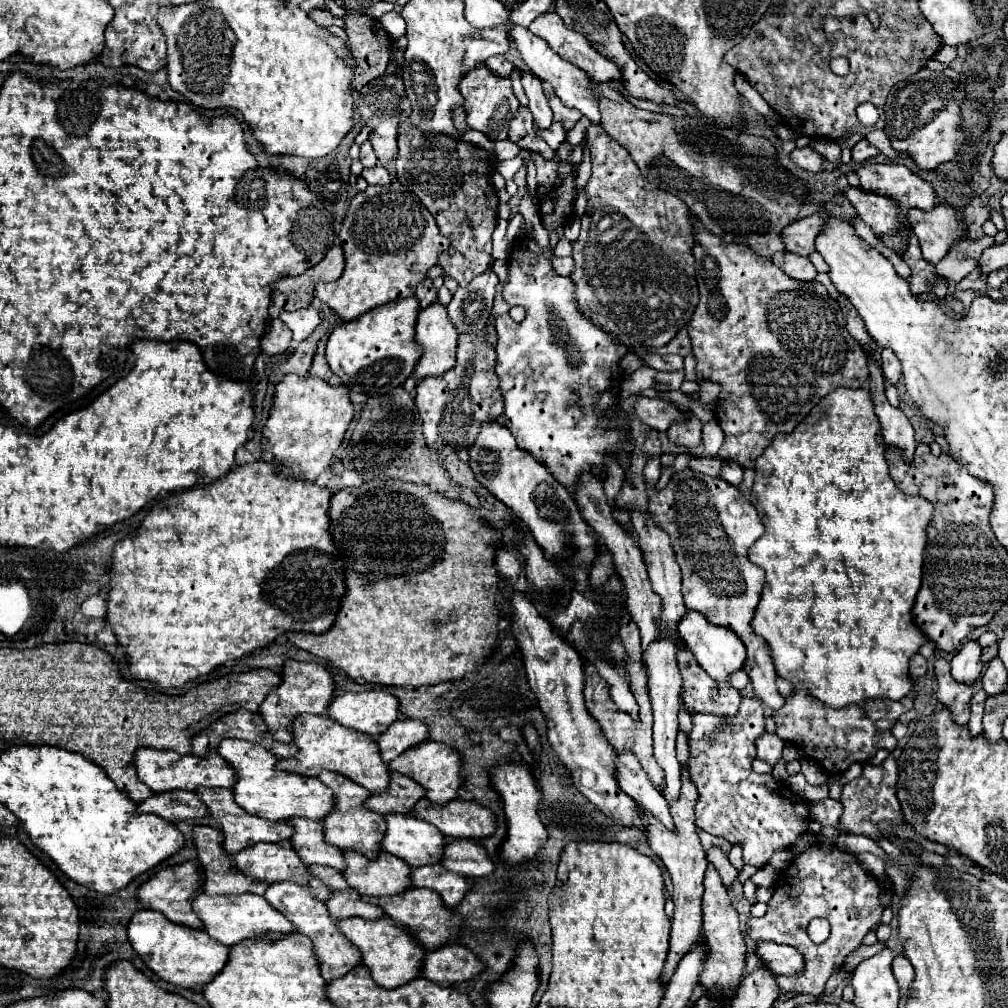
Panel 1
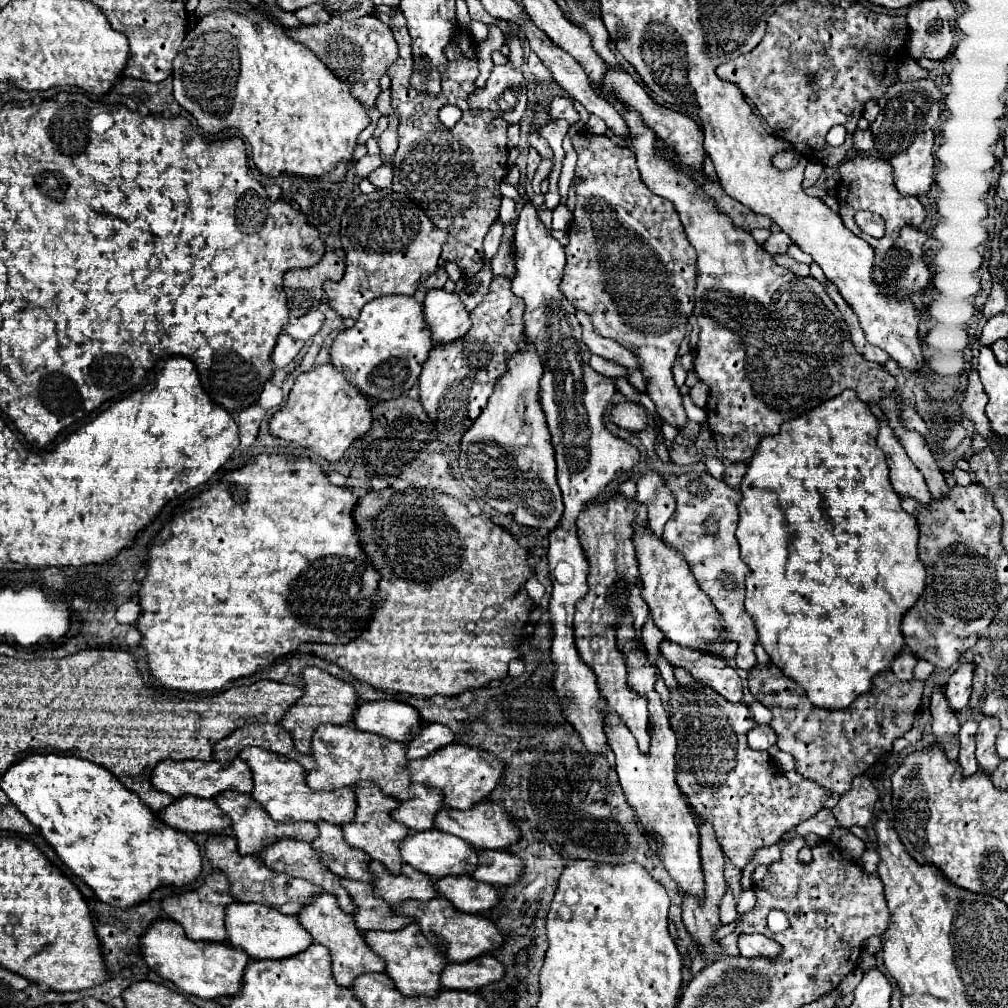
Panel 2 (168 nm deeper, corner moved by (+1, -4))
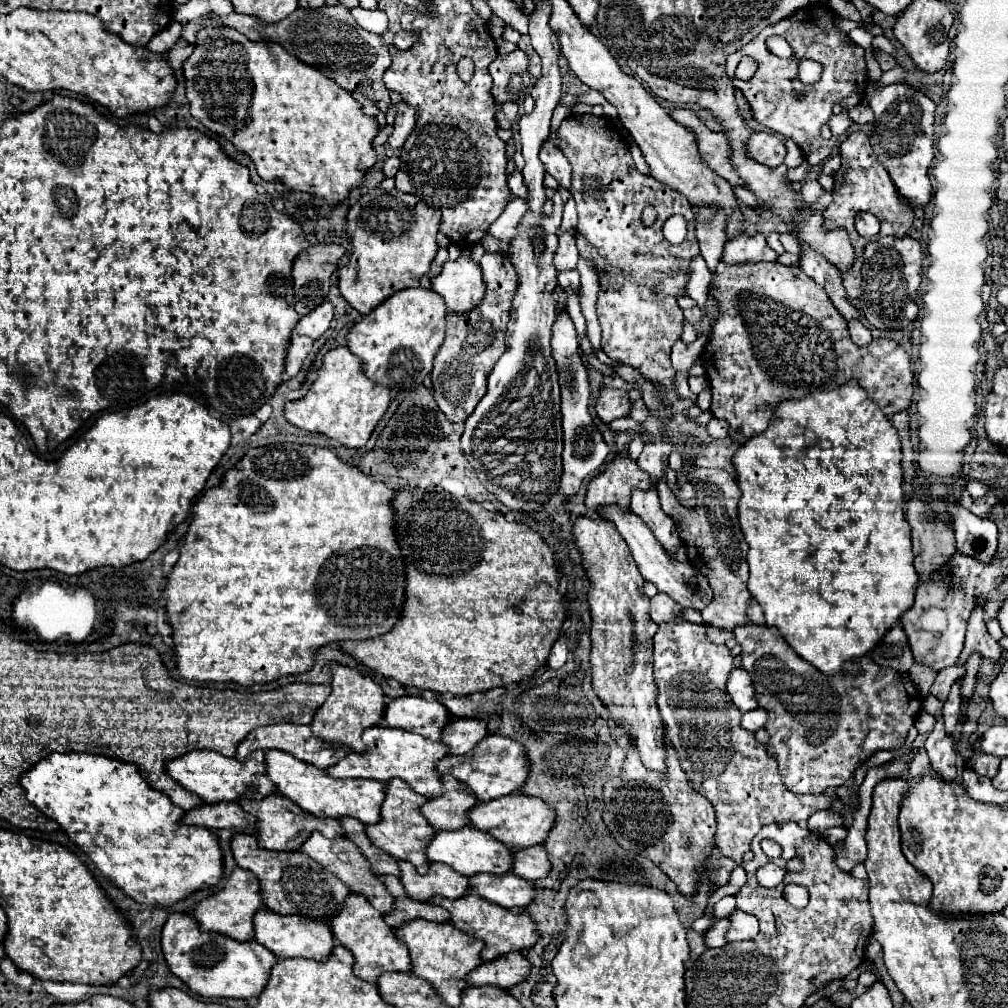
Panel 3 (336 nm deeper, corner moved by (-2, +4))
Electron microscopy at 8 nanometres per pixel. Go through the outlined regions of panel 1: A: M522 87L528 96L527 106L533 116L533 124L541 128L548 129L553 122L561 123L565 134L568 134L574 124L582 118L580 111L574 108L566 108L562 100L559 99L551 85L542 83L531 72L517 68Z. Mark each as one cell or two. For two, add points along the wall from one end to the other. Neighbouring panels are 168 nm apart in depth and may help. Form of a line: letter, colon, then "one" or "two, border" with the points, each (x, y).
A: two, border (542, 83), (540, 85), (551, 109), (553, 121)

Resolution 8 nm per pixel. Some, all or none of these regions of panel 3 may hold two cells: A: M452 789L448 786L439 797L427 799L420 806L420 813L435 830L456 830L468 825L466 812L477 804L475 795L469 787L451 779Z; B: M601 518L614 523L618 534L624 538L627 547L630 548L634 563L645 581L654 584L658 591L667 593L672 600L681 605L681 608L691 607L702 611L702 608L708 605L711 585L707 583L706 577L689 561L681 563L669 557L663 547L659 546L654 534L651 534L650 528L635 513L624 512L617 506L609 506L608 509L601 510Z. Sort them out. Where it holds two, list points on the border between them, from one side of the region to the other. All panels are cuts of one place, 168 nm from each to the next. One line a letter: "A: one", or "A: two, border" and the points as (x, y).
A: one
B: one

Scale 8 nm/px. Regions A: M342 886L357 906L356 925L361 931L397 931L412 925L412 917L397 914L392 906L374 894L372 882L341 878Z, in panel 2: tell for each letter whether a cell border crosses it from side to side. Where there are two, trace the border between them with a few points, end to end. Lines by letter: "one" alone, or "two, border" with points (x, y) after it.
A: one

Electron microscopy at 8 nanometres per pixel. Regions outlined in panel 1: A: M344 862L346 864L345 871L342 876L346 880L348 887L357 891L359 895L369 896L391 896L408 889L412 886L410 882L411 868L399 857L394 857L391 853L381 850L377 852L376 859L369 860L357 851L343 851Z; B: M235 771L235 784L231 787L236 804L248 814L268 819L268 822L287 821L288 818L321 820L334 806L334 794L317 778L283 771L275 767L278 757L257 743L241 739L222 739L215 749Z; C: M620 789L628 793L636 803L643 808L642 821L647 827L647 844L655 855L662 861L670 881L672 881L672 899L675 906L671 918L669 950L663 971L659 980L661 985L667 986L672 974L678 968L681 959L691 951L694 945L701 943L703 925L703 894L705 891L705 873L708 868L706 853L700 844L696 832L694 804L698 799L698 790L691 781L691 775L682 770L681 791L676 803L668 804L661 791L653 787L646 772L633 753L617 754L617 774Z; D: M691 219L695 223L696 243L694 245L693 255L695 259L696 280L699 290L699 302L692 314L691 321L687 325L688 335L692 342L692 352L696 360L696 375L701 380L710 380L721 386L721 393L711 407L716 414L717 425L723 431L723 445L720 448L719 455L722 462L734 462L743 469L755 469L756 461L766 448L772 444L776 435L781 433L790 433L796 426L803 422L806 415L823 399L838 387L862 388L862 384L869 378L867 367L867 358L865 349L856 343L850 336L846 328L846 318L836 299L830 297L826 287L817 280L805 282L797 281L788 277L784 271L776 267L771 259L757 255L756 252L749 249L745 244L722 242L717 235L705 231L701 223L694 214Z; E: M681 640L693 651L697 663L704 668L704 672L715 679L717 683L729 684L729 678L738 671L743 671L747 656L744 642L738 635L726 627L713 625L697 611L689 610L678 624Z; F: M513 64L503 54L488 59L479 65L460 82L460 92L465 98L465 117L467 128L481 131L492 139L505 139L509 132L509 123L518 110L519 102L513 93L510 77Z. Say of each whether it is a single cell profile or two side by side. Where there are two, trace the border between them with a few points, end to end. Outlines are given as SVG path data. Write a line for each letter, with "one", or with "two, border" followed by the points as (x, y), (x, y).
A: one
B: one
C: two, border (669, 804), (668, 809), (674, 825), (673, 831), (668, 830), (648, 811), (644, 811)
D: one
E: one
F: two, border (485, 64), (497, 76), (509, 78)

